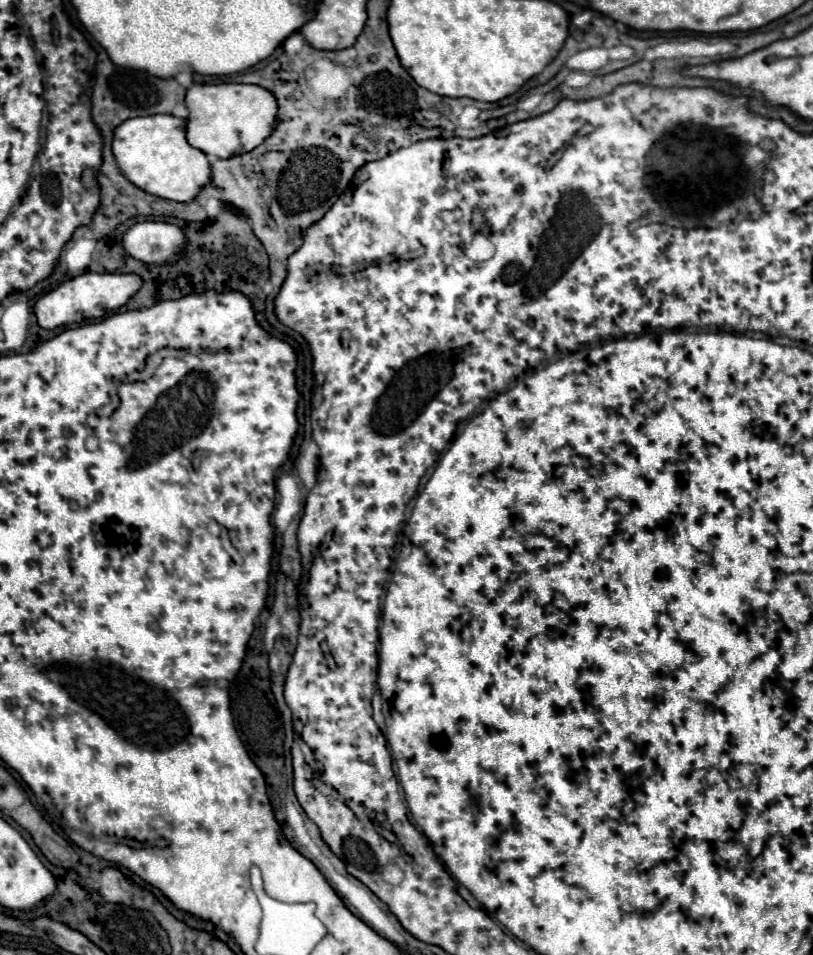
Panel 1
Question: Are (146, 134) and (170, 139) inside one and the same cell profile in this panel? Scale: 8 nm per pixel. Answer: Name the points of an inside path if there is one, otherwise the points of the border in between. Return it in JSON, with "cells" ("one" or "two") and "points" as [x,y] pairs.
{"cells":"one","points":[[157,139]]}

